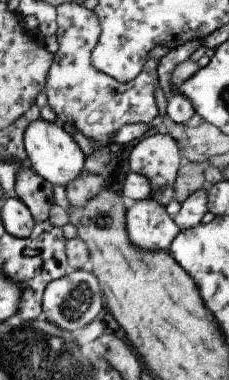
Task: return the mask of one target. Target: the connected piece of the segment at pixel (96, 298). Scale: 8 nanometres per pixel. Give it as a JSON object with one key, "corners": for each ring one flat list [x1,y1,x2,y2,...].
{"corners":[[84,269,72,270,67,275,48,283,42,293,43,311,47,321,76,333,93,320,101,317,102,291,94,273]]}

